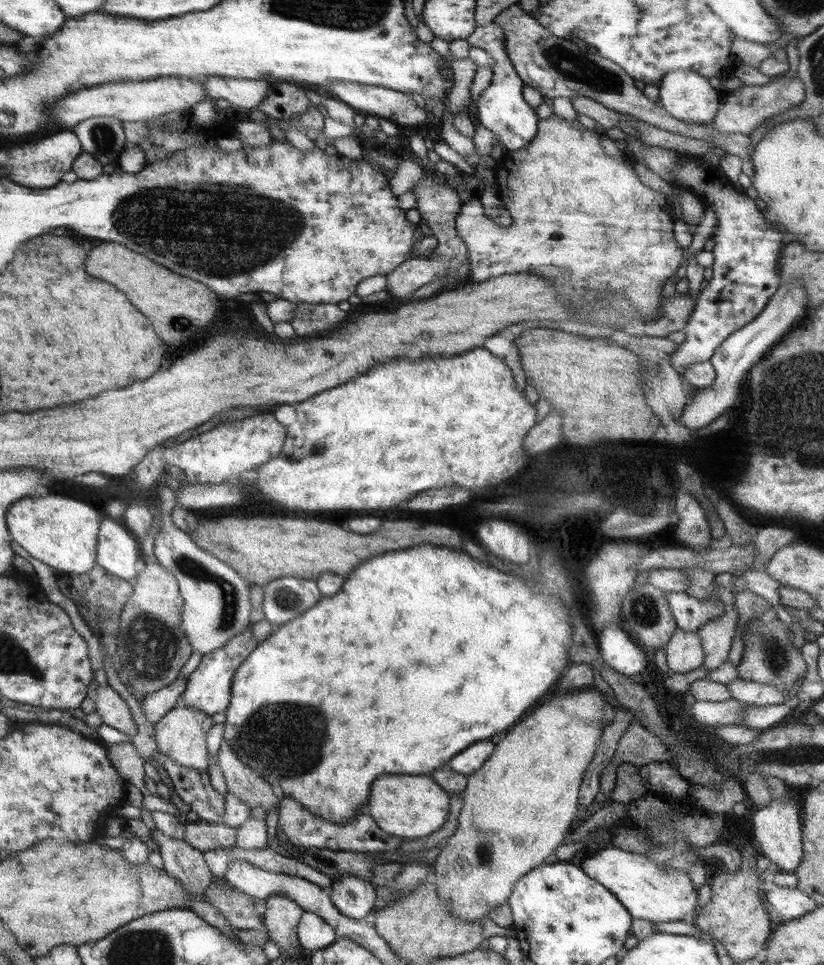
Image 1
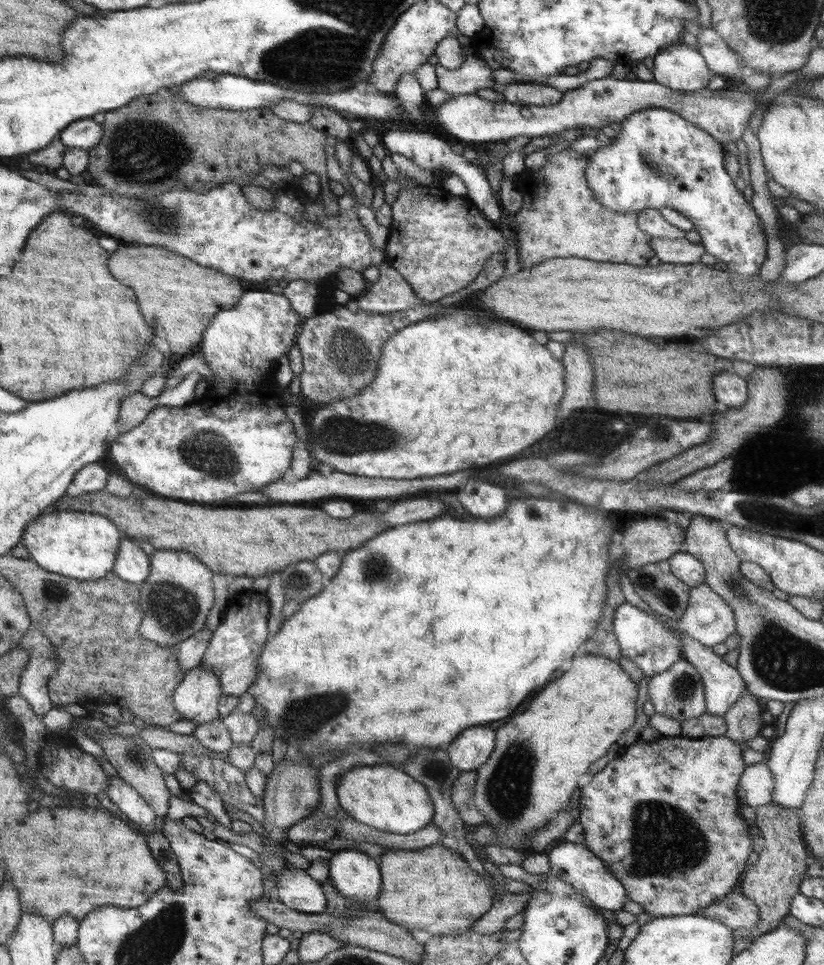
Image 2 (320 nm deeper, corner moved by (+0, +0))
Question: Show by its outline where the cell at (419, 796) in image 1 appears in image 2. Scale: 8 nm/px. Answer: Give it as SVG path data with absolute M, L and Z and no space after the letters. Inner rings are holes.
M358 766L343 774L336 785L339 805L357 822L383 832L411 834L433 822L434 805L426 787L392 766Z

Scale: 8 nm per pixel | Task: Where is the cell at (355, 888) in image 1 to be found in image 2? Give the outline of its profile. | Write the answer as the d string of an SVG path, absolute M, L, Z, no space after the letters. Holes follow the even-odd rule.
M342 850L334 852L329 859L329 877L331 885L348 900L356 900L358 904L375 902L382 887L381 871L378 862L368 854L358 850Z

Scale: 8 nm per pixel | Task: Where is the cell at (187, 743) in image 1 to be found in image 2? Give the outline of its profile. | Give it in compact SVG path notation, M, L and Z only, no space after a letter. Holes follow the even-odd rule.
M200 664L189 670L174 694L174 708L183 714L183 720L192 720L197 726L218 718L218 700L222 698L221 678Z

